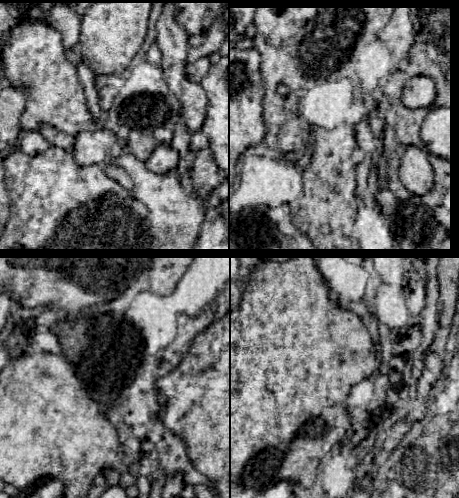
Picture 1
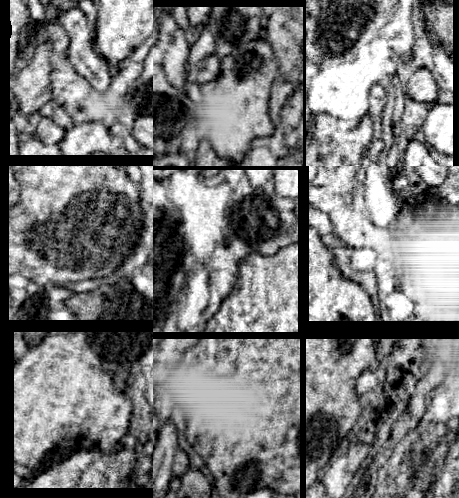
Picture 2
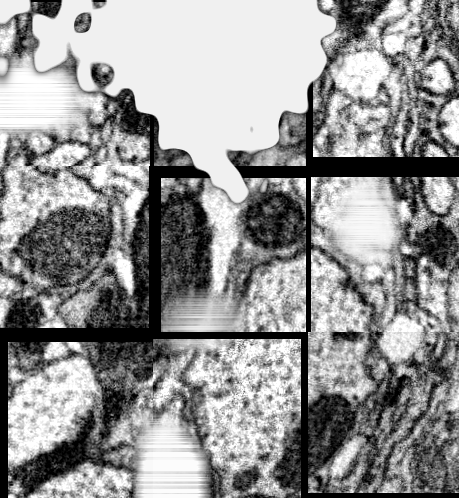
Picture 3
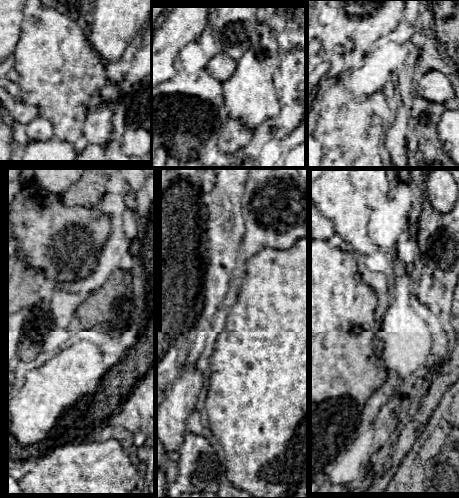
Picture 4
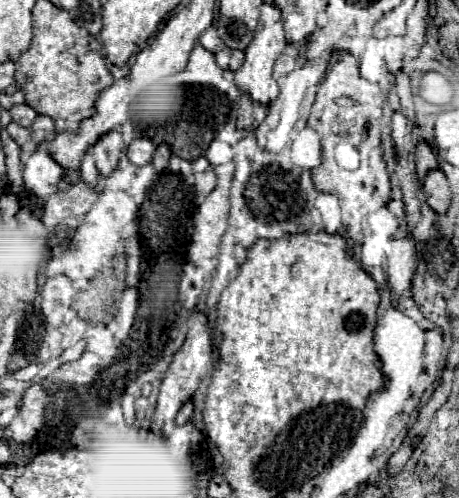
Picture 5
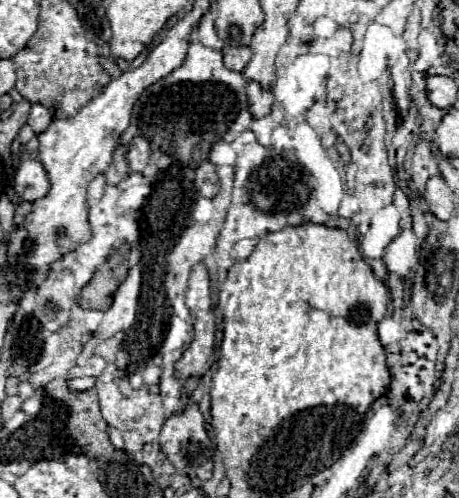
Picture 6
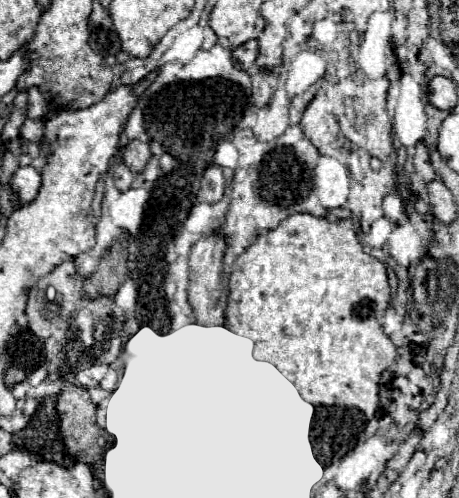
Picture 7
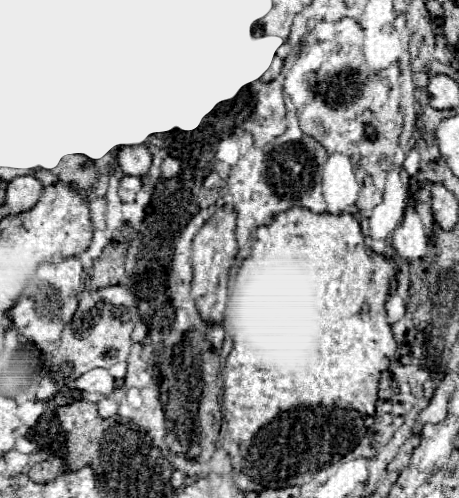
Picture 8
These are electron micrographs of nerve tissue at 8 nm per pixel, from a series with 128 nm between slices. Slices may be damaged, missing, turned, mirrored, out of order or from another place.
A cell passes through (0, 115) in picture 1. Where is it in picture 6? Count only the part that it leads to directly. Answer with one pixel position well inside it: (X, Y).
(61, 69)

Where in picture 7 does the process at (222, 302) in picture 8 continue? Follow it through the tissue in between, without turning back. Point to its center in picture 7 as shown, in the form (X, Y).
(205, 280)

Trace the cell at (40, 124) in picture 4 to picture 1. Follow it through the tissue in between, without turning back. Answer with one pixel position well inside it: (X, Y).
(33, 144)

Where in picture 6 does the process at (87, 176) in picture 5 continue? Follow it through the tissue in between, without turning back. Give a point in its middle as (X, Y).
(95, 190)

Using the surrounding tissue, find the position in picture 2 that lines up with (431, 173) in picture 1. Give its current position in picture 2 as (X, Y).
(435, 165)

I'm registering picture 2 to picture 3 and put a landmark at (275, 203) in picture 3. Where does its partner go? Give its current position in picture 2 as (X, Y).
(258, 196)

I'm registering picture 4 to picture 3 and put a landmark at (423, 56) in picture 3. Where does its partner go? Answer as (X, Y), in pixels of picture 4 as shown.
(419, 66)

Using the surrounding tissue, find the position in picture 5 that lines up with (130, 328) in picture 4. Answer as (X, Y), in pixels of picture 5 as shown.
(122, 325)

